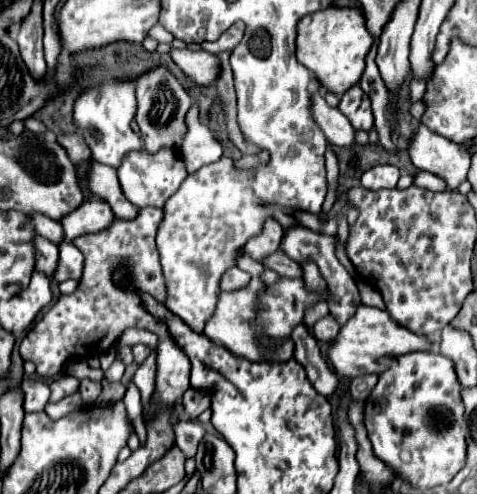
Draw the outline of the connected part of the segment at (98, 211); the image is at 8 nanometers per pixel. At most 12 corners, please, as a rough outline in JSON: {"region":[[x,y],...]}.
{"region":[[86,201],[62,219],[66,241],[106,231],[116,215],[106,201]]}

